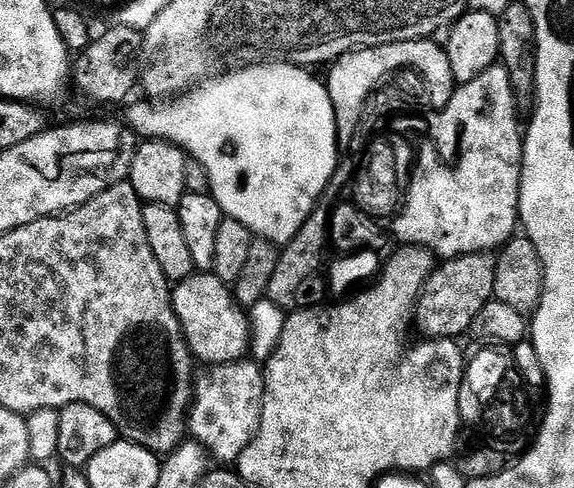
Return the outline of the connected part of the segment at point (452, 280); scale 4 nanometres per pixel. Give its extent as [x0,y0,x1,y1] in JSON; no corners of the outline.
[413,252,498,339]

